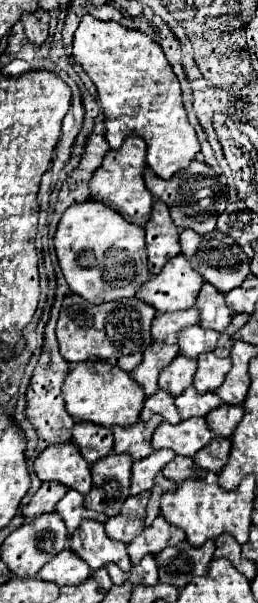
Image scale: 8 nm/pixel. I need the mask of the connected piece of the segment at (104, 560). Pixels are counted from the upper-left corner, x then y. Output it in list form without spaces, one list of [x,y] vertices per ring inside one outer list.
[[[83,520],[81,526],[69,538],[71,550],[89,564],[91,570],[103,568],[109,562],[115,562],[121,570],[131,568],[131,560],[123,542],[111,540],[105,534],[105,526],[97,520]]]

